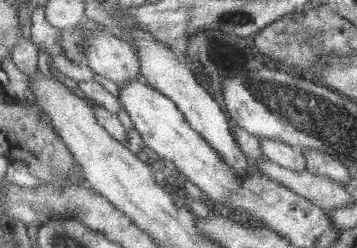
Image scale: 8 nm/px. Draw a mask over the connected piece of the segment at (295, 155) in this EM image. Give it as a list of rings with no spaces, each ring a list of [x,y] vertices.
[[[261,138],[261,147],[266,159],[289,171],[307,171],[304,152],[297,147],[275,138]]]

